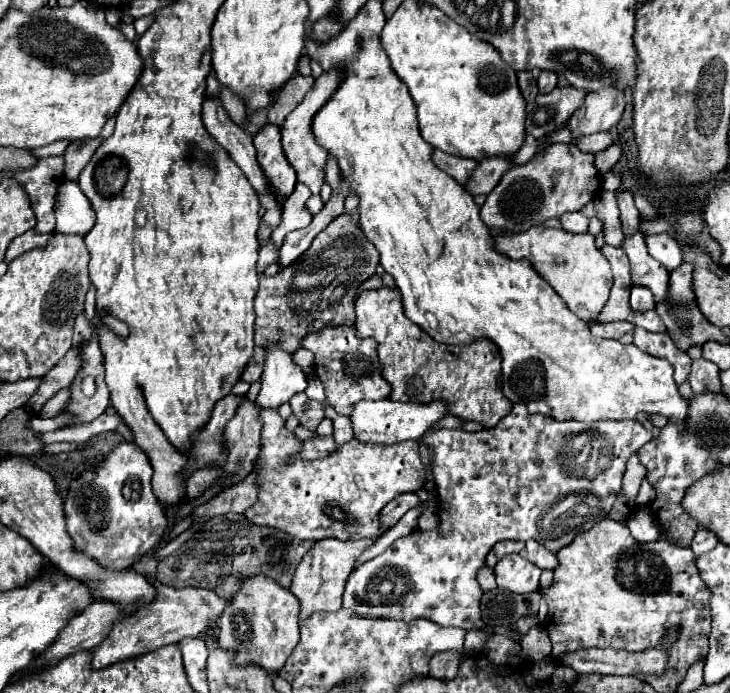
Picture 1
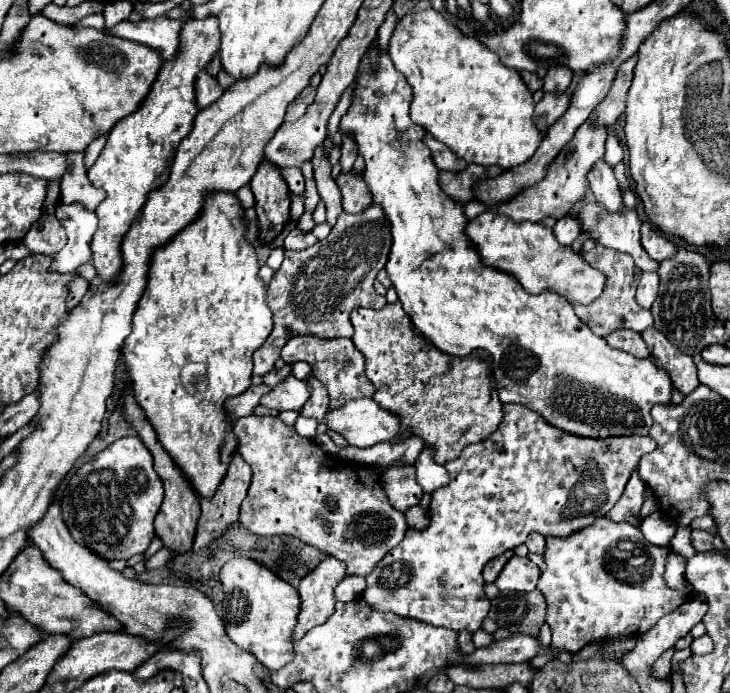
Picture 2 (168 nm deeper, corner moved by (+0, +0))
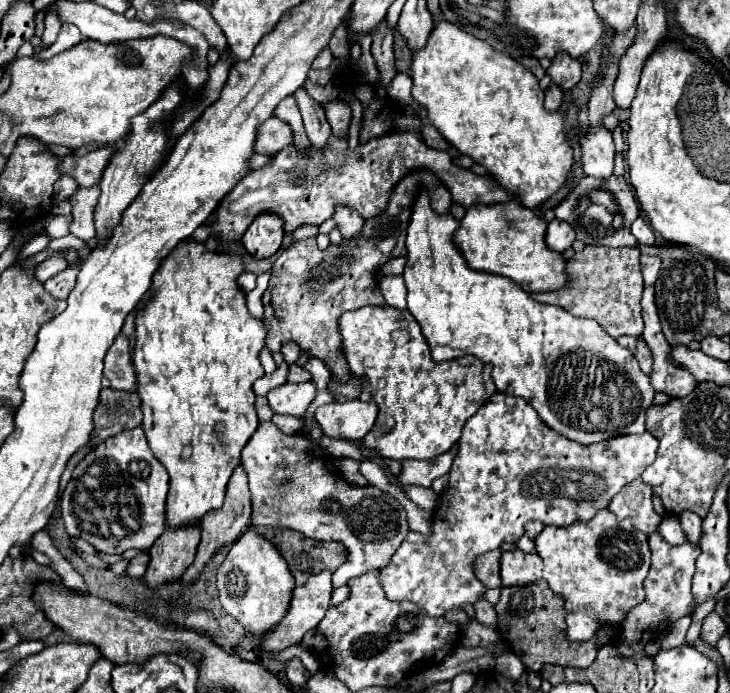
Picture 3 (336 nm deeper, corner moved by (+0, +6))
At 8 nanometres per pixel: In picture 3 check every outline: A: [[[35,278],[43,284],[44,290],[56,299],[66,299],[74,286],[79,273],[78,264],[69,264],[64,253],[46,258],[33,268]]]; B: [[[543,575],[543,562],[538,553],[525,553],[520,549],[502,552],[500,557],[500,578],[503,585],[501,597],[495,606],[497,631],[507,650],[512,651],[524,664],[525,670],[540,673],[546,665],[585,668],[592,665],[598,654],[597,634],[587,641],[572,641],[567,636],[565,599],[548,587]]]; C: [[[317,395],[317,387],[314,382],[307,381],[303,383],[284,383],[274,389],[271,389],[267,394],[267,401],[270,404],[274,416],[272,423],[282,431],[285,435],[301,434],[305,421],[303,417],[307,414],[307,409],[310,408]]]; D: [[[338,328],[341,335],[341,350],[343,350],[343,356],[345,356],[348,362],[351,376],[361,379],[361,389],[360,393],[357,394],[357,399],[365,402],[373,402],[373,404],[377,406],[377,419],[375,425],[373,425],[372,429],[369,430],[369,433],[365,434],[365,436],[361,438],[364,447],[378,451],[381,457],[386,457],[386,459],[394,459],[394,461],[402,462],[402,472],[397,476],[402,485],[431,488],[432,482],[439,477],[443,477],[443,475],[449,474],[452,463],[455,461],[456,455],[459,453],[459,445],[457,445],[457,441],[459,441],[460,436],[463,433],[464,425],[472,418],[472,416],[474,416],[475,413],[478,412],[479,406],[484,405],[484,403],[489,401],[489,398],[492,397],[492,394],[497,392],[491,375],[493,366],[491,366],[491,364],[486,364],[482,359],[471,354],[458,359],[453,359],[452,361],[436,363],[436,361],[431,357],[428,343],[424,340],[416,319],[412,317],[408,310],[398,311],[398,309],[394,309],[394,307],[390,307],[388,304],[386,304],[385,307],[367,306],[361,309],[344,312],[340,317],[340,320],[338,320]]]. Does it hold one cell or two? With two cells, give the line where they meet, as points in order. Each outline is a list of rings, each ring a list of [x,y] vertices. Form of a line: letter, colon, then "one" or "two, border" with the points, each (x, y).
A: two, border (70, 265), (54, 276), (47, 278), (42, 283)
B: two, border (541, 578), (527, 584), (503, 587)
C: two, border (274, 414), (291, 415), (302, 420)
D: two, border (456, 445), (454, 444), (445, 452), (431, 459), (405, 459), (402, 462)

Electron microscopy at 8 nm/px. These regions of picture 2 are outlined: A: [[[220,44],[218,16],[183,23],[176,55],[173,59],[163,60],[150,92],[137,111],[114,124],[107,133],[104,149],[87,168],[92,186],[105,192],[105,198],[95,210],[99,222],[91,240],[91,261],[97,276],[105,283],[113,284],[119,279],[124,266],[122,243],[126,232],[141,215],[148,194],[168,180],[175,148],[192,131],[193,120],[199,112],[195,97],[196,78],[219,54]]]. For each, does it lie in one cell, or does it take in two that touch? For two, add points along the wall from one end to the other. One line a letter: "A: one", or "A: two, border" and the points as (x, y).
A: one

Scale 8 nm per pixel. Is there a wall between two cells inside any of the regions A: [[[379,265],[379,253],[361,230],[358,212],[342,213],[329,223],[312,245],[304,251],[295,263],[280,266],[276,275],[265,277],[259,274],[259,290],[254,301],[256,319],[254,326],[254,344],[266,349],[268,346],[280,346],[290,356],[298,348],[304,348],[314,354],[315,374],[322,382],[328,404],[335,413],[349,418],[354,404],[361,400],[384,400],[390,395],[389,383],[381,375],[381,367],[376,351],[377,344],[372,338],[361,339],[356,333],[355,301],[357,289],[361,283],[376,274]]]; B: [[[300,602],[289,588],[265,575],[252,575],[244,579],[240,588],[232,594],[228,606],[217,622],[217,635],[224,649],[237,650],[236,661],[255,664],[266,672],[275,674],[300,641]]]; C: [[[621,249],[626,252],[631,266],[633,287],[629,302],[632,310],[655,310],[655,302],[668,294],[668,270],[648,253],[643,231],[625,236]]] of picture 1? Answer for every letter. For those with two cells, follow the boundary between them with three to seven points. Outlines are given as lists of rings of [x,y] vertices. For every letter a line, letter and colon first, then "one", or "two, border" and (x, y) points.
A: two, border (352, 326), (330, 325), (325, 326), (320, 331), (310, 332), (300, 342), (301, 347)
B: one
C: two, border (633, 285), (641, 284), (646, 286), (651, 291), (655, 301)

